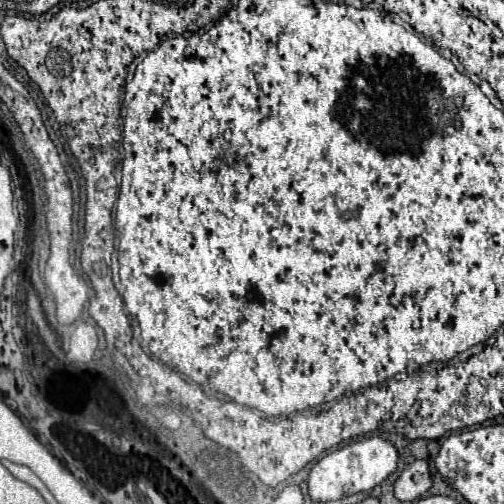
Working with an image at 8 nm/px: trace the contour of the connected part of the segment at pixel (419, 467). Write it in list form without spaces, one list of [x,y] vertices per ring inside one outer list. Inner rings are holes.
[[[415,460],[409,464],[395,482],[395,498],[399,500],[415,500],[423,496],[431,488],[431,474],[427,460]]]

